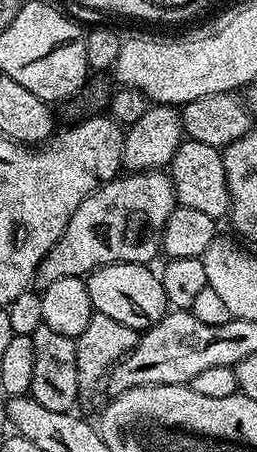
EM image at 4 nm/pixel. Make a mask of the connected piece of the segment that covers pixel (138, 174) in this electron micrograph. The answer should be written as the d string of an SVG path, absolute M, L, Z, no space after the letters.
M137 170L135 172L124 172L115 178L111 178L110 181L104 183L90 194L86 200L82 200L82 204L78 204L78 208L74 212L74 216L70 216L70 224L66 224L66 228L62 232L62 236L58 240L58 244L54 244L54 248L49 254L42 260L42 264L36 269L36 277L34 279L34 286L37 291L44 291L46 288L50 288L50 284L54 284L54 280L62 280L63 278L79 278L81 276L87 276L92 273L93 270L98 269L99 266L105 266L111 262L142 262L145 264L151 263L152 257L157 253L161 253L162 247L160 245L160 236L164 232L164 225L166 220L170 216L170 212L175 210L178 203L176 200L176 193L172 187L171 177L164 170Z

